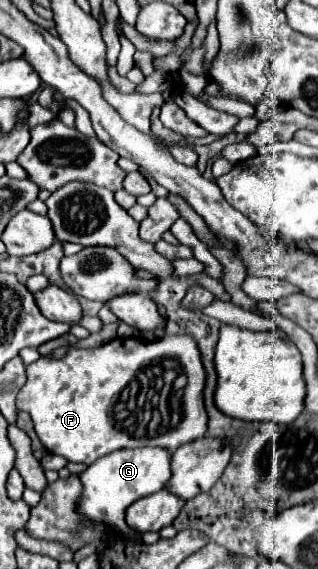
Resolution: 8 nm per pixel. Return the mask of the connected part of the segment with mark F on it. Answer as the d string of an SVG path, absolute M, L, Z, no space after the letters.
M166 335L156 341L116 338L96 349L68 349L60 359L40 357L26 367L28 381L20 389L16 405L30 413L34 429L48 453L62 455L68 461L92 465L96 459L124 447L176 447L204 437L208 429L208 413L200 401L206 371L200 365L200 351L188 335Z

